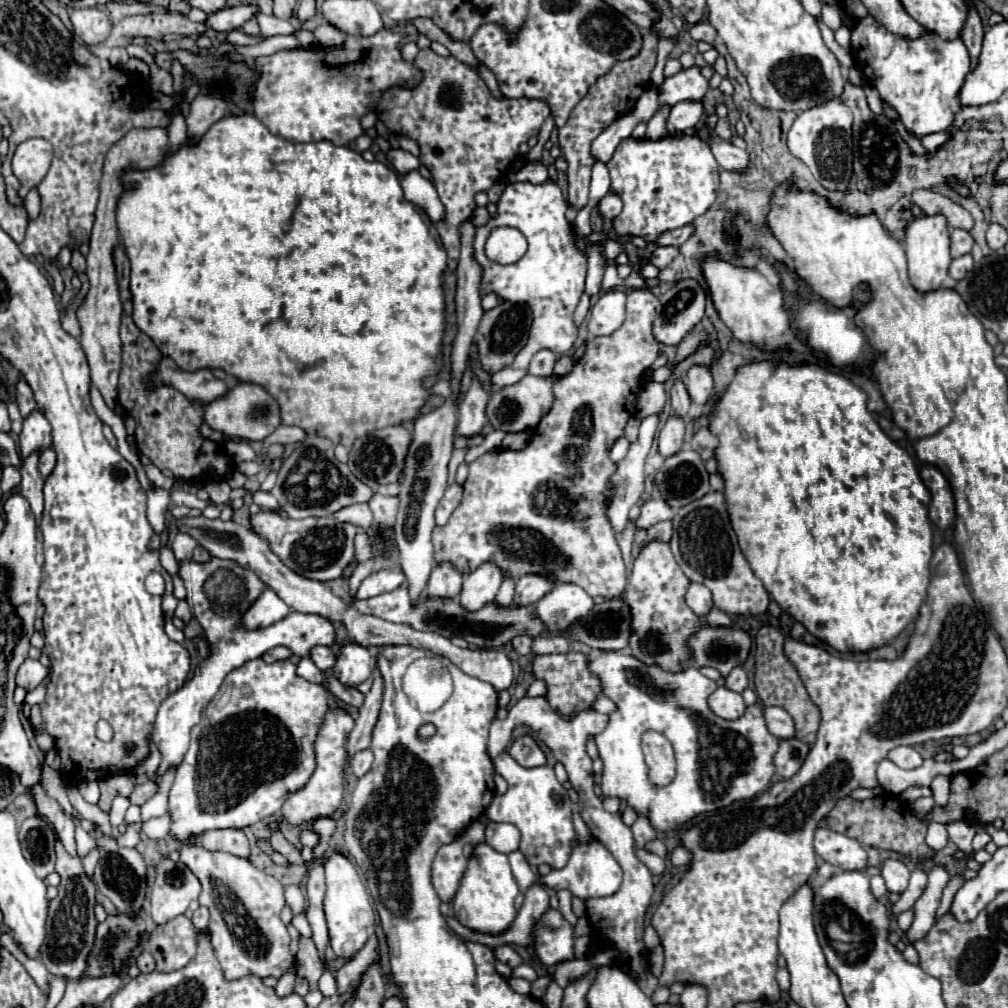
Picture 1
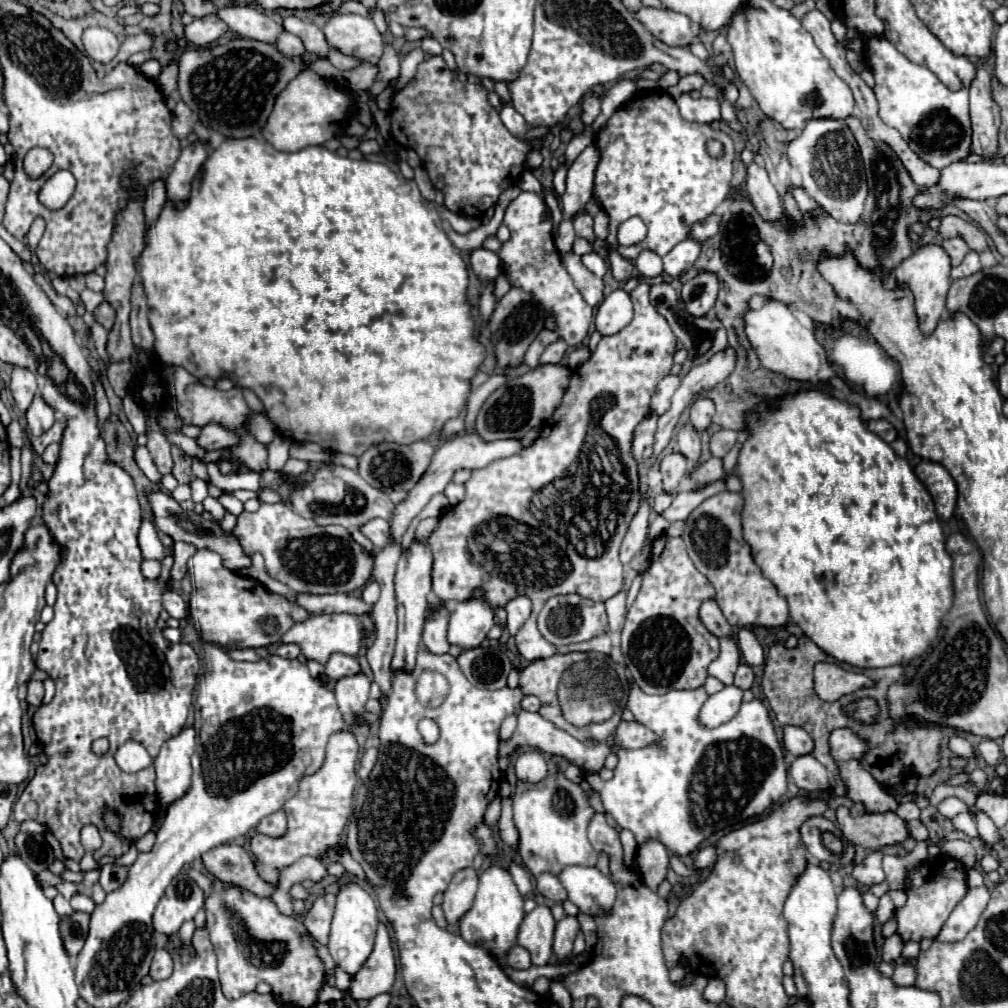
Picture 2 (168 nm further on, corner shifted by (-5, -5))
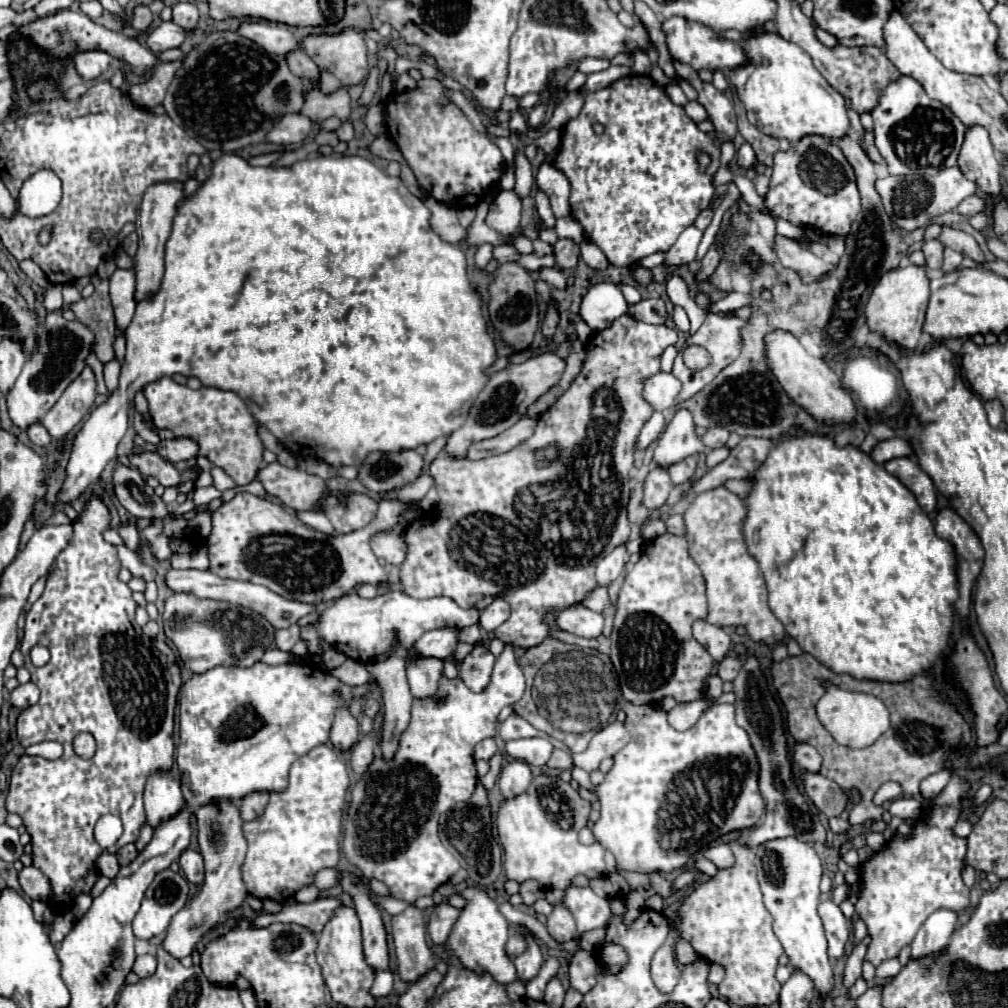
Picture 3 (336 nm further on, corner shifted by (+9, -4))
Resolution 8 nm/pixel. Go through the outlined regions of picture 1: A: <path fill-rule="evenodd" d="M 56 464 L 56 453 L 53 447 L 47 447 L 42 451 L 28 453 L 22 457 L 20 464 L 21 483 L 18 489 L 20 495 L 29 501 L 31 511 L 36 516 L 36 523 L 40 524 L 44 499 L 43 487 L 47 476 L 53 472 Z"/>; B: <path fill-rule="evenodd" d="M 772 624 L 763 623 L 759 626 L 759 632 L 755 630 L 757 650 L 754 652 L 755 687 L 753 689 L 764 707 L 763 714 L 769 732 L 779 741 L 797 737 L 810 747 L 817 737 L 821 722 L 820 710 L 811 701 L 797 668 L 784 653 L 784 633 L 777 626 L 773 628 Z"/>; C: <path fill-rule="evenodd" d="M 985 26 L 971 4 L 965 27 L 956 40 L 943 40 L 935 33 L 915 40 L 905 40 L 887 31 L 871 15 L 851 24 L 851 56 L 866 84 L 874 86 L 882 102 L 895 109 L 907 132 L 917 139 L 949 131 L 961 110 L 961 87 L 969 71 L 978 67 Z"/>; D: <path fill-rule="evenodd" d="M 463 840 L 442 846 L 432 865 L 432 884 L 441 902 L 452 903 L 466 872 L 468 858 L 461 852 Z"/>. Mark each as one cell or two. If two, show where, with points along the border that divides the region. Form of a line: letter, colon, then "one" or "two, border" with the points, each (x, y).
A: two, border (40, 451), (37, 467), (46, 478)
B: two, border (764, 707), (775, 705), (782, 707), (794, 722), (796, 736)
C: two, border (960, 36), (967, 50), (970, 70)
D: one

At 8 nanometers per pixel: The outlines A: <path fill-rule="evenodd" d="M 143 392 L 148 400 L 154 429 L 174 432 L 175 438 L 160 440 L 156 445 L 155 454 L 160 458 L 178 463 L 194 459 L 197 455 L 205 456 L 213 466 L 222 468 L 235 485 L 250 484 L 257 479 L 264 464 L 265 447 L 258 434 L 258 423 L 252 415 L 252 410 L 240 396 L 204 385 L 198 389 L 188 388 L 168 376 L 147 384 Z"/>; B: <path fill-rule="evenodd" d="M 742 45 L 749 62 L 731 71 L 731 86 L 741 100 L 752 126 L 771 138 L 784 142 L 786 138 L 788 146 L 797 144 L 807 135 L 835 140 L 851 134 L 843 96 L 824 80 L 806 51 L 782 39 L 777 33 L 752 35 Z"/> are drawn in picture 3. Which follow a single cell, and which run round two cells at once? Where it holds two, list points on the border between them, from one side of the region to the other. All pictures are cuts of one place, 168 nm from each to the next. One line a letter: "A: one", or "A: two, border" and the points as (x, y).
A: two, border (175, 437), (191, 437), (197, 444), (198, 454)
B: one

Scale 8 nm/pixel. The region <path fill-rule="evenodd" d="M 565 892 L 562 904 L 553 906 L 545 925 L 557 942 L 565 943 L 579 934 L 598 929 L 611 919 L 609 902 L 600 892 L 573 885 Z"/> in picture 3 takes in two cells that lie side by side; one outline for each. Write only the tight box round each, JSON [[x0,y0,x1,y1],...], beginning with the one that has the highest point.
[[562,887,611,934],[546,904,578,943]]

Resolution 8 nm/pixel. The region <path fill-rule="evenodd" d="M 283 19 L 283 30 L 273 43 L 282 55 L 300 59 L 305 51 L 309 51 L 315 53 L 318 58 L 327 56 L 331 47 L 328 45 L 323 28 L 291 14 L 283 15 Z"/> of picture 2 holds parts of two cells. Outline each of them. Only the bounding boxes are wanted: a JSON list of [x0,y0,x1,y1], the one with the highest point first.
[[283,14,330,58],[273,30,305,59]]

